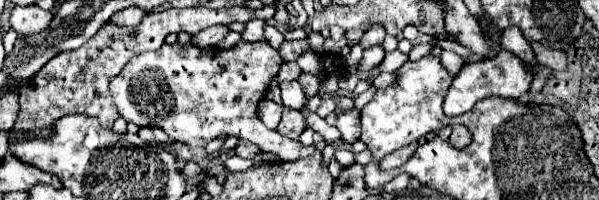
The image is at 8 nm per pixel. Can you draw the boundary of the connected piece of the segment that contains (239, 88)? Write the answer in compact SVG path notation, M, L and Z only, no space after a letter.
M239 41L233 49L217 49L217 47L201 49L195 47L193 43L187 45L173 43L131 59L131 63L127 63L127 67L123 67L123 71L115 79L111 79L109 91L119 109L119 115L127 123L135 123L137 127L159 127L173 141L179 141L187 147L205 147L209 141L225 133L225 135L235 135L243 141L251 141L261 151L273 151L283 161L293 161L311 155L315 147L303 147L299 141L283 137L277 131L269 131L257 117L257 103L259 99L263 99L271 81L277 77L281 63L283 59L279 57L277 49L273 49L267 41L257 41L257 43Z

